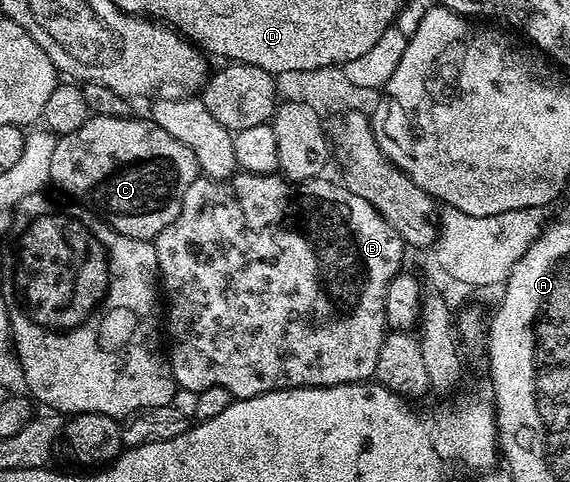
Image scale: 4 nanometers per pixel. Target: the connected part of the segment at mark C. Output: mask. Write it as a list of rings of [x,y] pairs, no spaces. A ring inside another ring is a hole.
[[[91,115],[84,125],[80,125],[80,129],[76,129],[76,133],[61,136],[52,153],[50,183],[58,186],[64,194],[71,195],[78,202],[75,204],[105,219],[110,230],[124,233],[124,237],[153,241],[159,233],[168,229],[168,225],[172,225],[172,221],[176,221],[176,217],[180,217],[184,193],[188,193],[188,185],[192,185],[192,181],[200,178],[200,172],[196,157],[188,145],[180,145],[172,133],[160,129],[153,119],[134,118]]]

